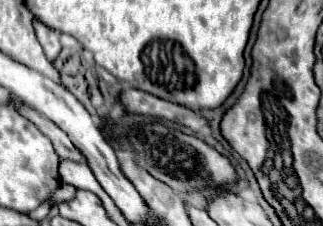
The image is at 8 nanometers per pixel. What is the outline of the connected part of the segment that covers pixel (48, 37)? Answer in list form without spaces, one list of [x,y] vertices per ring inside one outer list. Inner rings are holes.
[[[34,21],[34,29],[36,29],[36,37],[38,37],[38,41],[40,41],[40,45],[44,47],[44,53],[46,53],[46,57],[50,59],[50,61],[54,61],[56,59],[56,55],[60,53],[60,49],[62,49],[62,45],[60,45],[60,31],[56,31],[56,29],[52,29],[52,27],[48,27],[48,25],[44,25],[42,21]]]

